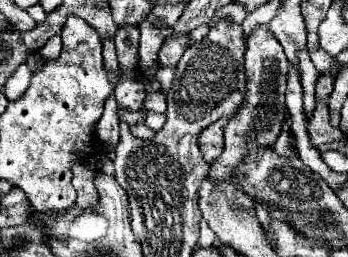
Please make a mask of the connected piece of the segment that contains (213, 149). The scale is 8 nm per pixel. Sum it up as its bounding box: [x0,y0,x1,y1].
[200,118,228,164]

